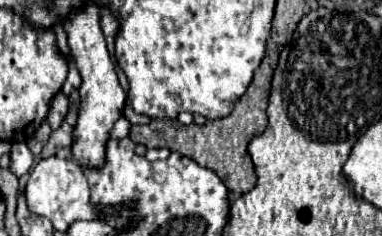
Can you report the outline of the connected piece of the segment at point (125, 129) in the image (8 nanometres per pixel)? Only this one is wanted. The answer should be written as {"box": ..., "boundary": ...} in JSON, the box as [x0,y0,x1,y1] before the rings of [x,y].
{"box":[110,116,131,139],"boundary":[[[123,116],[119,118],[110,132],[110,138],[122,139],[127,137],[131,128],[130,122]]]}

